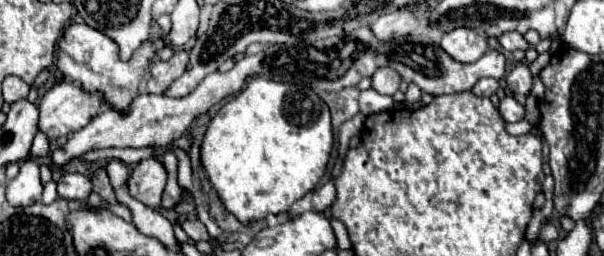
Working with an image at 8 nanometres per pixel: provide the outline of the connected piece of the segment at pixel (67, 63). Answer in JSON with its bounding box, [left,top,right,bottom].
[57,24,165,114]

